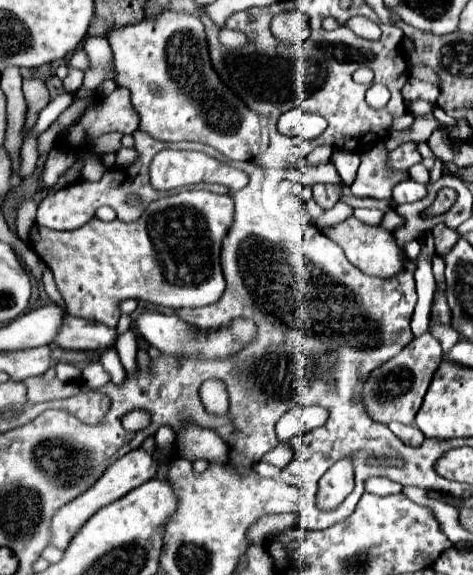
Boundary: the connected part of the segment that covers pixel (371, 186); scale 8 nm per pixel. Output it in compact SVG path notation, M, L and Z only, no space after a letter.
M383 141L379 145L369 145L360 152L361 163L356 179L350 186L356 197L384 199L392 196L392 190L399 181L409 179L407 171L391 171L387 167L387 149Z

